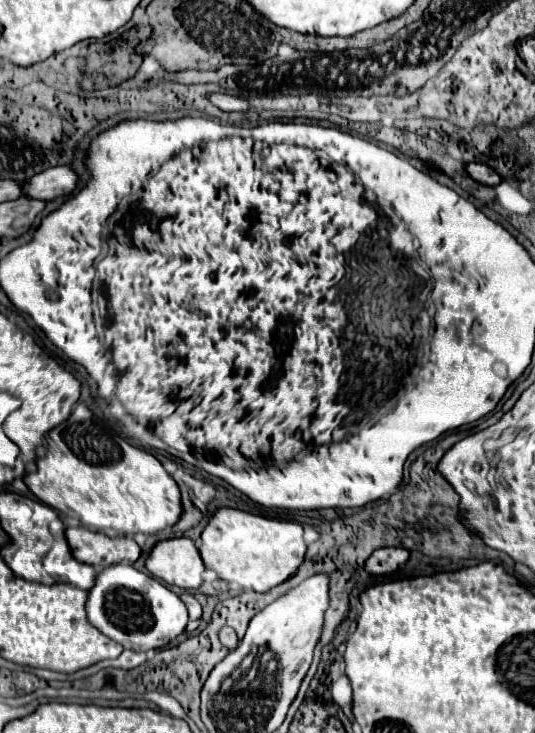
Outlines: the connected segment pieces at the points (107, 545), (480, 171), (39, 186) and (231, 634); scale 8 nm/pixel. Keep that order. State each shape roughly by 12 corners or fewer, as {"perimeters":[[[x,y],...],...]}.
{"perimeters":[[[85,526],[65,530],[83,564],[135,562],[141,548],[131,536],[109,538]],[[465,164],[465,170],[473,180],[497,186],[501,182],[493,168],[479,164]],[[69,166],[25,180],[25,198],[53,200],[75,190]],[[221,628],[219,640],[235,650],[237,636],[233,628]]]}

